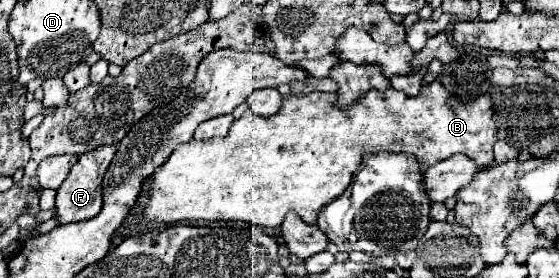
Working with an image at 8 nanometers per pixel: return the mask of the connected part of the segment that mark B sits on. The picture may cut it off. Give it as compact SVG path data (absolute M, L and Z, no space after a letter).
M439 81L423 85L421 93L413 99L399 91L369 91L365 99L349 107L337 107L333 93L307 93L283 97L281 109L271 117L255 115L247 111L231 125L231 131L223 139L189 141L177 145L171 157L149 177L149 201L139 215L139 227L151 227L155 223L175 225L181 221L247 221L261 229L275 229L283 223L287 211L295 211L305 223L313 225L321 207L337 199L351 183L353 173L359 171L363 157L379 151L411 153L425 167L451 157L453 153L465 153L479 167L487 167L493 161L495 123L489 97L477 97L473 103L461 103L453 99Z

